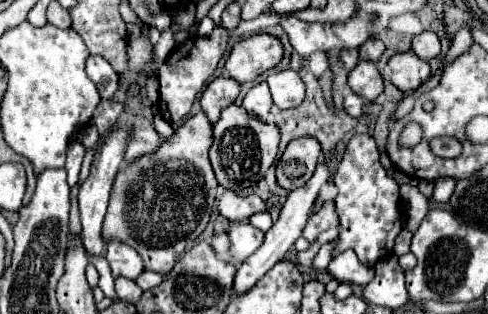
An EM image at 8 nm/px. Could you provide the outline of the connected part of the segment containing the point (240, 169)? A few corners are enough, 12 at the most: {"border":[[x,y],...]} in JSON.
{"border":[[236,104],[214,124],[218,184],[254,186],[272,166],[280,134]]}

